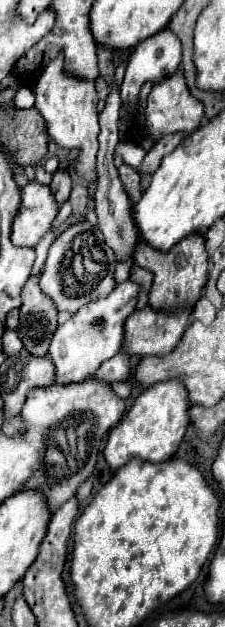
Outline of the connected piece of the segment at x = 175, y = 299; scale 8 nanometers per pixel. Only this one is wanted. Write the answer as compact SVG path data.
M199 233L183 237L173 249L169 251L157 251L149 243L141 241L135 247L133 261L139 267L145 267L153 271L155 279L149 291L149 305L157 309L167 309L167 307L193 307L197 299L201 297L201 289L207 281L207 271L209 271L209 253L205 249L205 237Z

